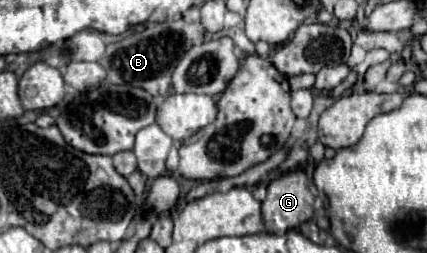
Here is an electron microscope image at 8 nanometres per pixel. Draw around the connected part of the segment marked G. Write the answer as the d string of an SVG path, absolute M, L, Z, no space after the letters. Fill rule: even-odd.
M290 171L270 181L268 197L262 201L262 217L268 233L284 235L314 215L314 197L308 191L304 171Z

